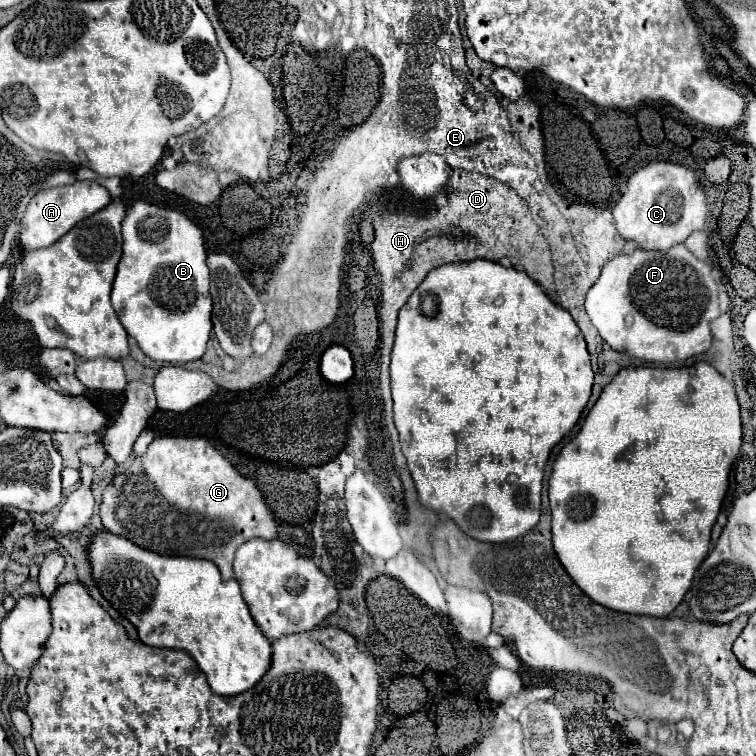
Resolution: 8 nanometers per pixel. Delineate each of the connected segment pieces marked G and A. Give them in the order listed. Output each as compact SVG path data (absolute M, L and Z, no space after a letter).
M156 438L144 456L120 472L102 492L102 524L140 548L164 556L212 560L228 580L234 576L232 560L240 544L252 538L276 538L274 516L256 484L240 476L206 438Z
M94 180L76 182L70 186L56 186L46 188L38 192L32 202L26 208L22 228L20 228L20 246L24 250L36 250L36 248L48 248L58 238L62 238L76 222L88 218L90 214L102 210L110 202L110 194L104 186L100 186Z

